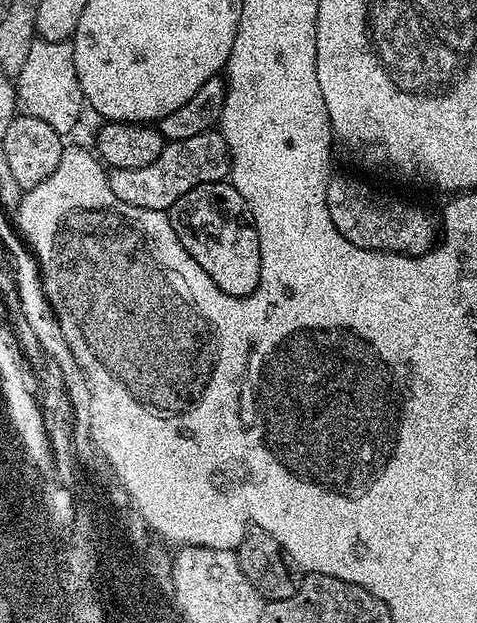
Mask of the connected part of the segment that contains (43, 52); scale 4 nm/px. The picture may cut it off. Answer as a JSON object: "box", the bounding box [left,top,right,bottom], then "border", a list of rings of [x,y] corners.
{"box":[16,38,87,137],"border":[[[34,38],[31,50],[27,52],[27,61],[23,61],[23,69],[18,73],[16,88],[16,106],[20,114],[47,121],[47,125],[51,125],[51,129],[55,129],[62,137],[76,129],[81,119],[81,110],[87,107],[85,94],[75,73],[73,44],[69,41],[60,43]]]}

